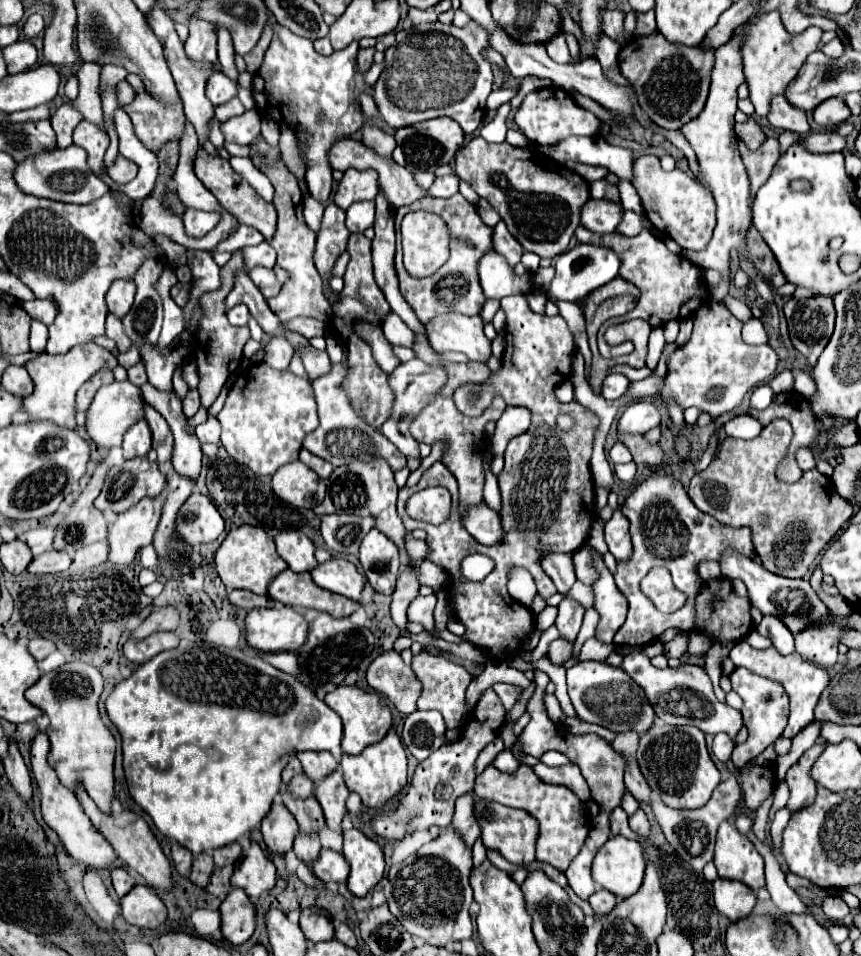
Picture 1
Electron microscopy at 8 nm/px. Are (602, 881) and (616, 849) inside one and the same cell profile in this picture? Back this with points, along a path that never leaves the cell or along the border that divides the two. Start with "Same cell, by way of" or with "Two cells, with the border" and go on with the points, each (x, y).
Same cell, by way of (609, 876)

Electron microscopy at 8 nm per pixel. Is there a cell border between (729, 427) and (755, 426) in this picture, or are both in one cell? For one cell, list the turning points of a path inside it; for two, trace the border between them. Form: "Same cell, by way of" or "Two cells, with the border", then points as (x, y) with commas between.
Same cell, by way of (742, 427)

